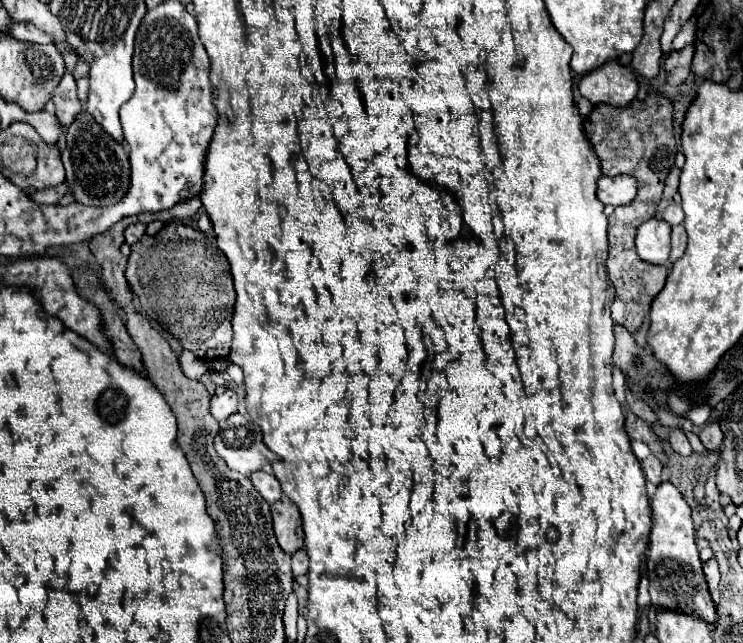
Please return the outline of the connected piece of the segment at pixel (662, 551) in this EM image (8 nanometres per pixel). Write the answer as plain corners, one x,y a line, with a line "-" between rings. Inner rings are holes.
662,481
650,499
652,509
652,531
648,545
648,573
650,573
650,597
656,609
676,609
684,613
696,613
710,625
716,623
716,605
708,593
708,585
702,573
702,561
694,543
694,525
690,507
680,491
670,483

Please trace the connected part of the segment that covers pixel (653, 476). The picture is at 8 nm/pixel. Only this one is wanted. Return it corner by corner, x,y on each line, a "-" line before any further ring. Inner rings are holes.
648,455
644,461
642,461
642,469
644,469
644,475
648,481
652,481
654,485
658,485
662,481
660,473
662,473
662,463
656,459
656,455

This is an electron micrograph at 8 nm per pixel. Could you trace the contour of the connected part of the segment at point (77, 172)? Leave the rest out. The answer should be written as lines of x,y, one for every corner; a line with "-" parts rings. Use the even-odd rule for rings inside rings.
82,111
76,115
76,119
66,129
66,149
62,155
70,155
68,165
68,179
52,189
42,189
32,195
38,203
52,203
56,205
58,199
62,199
68,189
74,195
76,203
90,205
90,207
108,207
112,203
118,203
124,199
124,191
128,191
130,183
130,163
128,163
128,151
124,143
114,143
110,135
104,135
104,129
88,115
88,111

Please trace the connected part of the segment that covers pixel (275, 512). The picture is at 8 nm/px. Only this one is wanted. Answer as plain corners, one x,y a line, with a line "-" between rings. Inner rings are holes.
284,499
272,505
272,519
274,519
274,533
278,545
286,553
294,553
304,549
304,531
302,531
302,517
298,507

